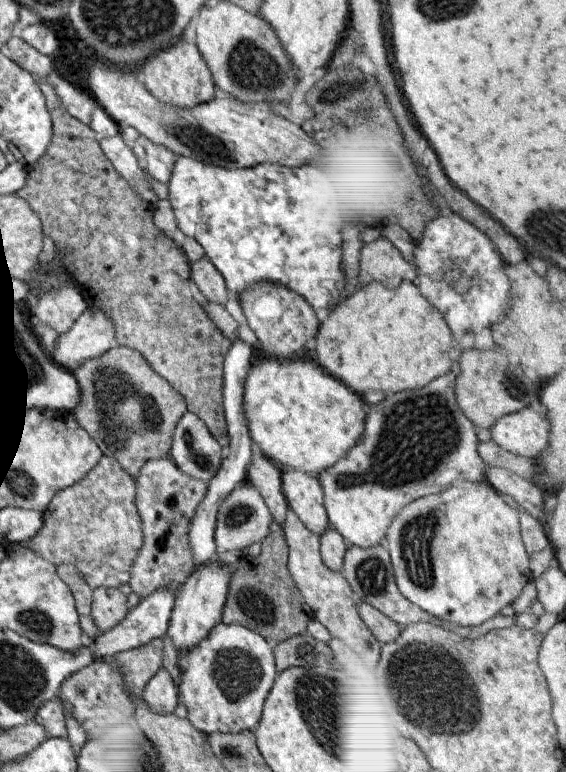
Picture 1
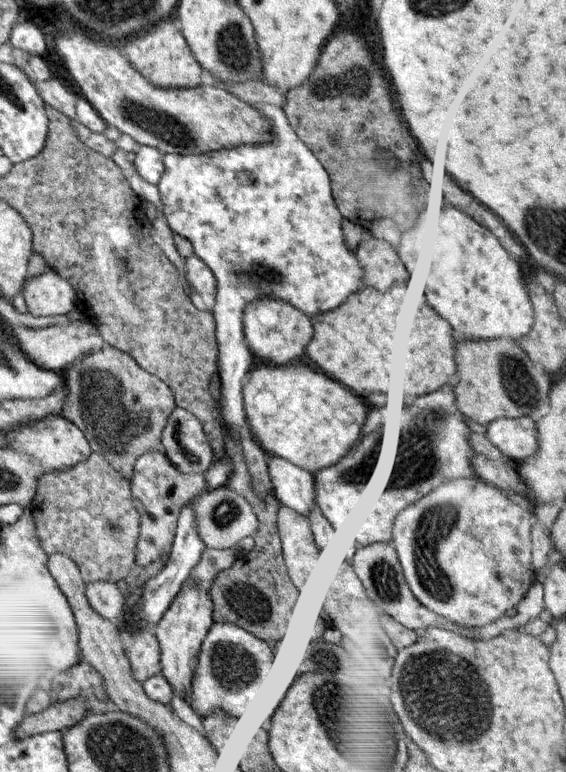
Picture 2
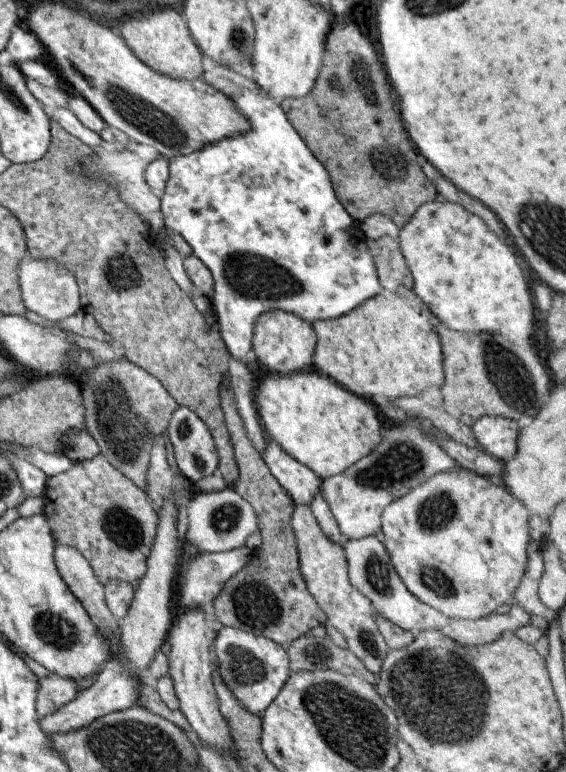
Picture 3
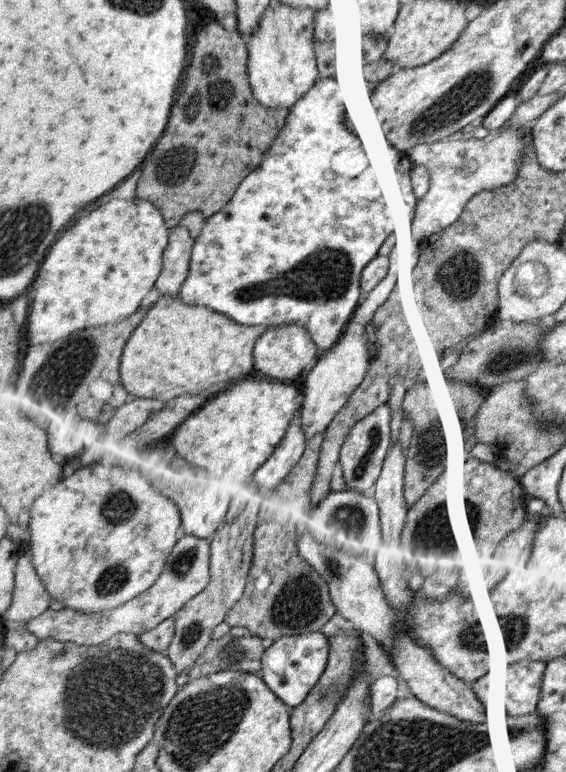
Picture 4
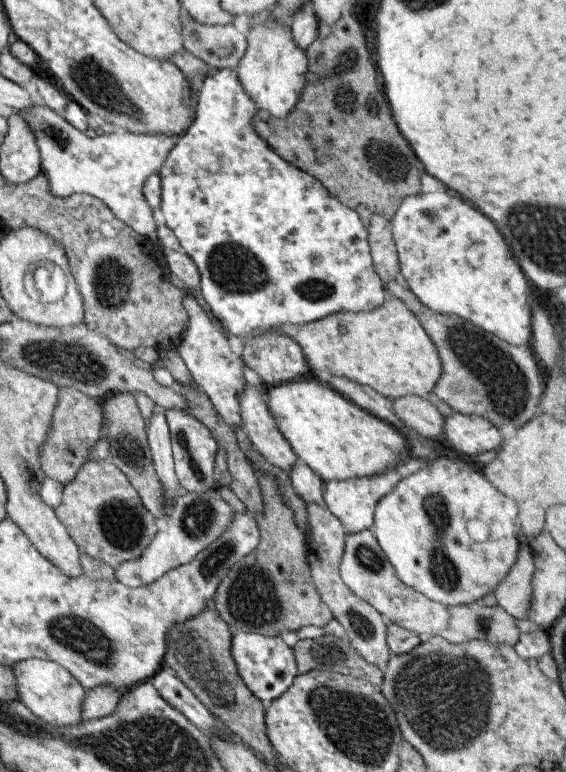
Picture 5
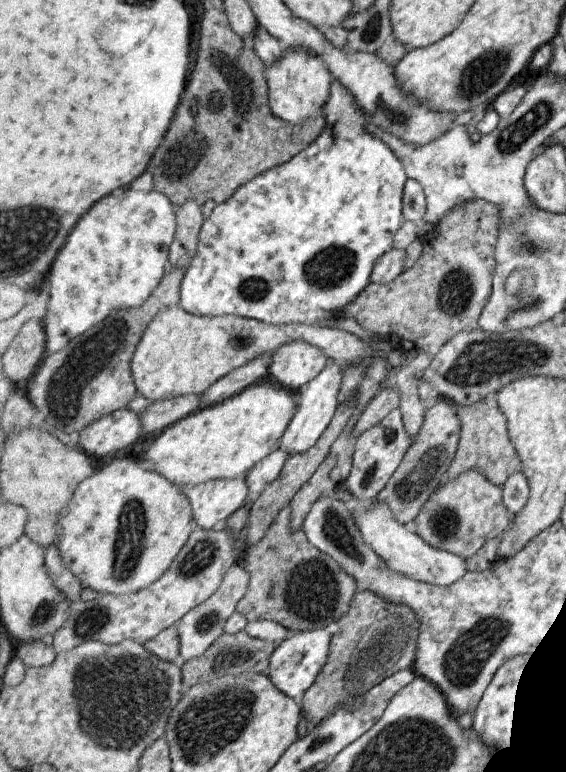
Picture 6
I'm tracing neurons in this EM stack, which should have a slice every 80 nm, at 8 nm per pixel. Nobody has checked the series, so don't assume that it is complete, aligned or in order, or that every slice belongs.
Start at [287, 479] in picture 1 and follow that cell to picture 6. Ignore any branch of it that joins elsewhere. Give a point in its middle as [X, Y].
[315, 405]

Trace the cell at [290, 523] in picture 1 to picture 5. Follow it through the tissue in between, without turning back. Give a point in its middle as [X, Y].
[365, 630]

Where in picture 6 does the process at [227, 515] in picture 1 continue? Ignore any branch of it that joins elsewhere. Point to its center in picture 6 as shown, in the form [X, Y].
[407, 553]

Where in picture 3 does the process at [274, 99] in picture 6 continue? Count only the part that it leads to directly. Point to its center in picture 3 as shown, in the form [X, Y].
[289, 33]

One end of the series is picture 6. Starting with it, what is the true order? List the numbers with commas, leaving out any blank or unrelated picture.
6, 5, 4, 3, 2, 1

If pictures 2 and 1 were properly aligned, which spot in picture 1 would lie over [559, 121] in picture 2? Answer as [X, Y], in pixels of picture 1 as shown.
[557, 120]

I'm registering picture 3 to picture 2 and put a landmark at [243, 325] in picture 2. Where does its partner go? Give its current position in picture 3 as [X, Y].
[249, 327]

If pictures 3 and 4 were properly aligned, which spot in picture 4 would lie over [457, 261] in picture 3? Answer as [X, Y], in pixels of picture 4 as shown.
[106, 263]

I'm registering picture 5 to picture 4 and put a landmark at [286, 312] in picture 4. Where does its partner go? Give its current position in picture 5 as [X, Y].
[278, 310]

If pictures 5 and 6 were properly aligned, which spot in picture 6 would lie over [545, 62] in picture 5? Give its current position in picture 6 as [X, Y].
[20, 62]

